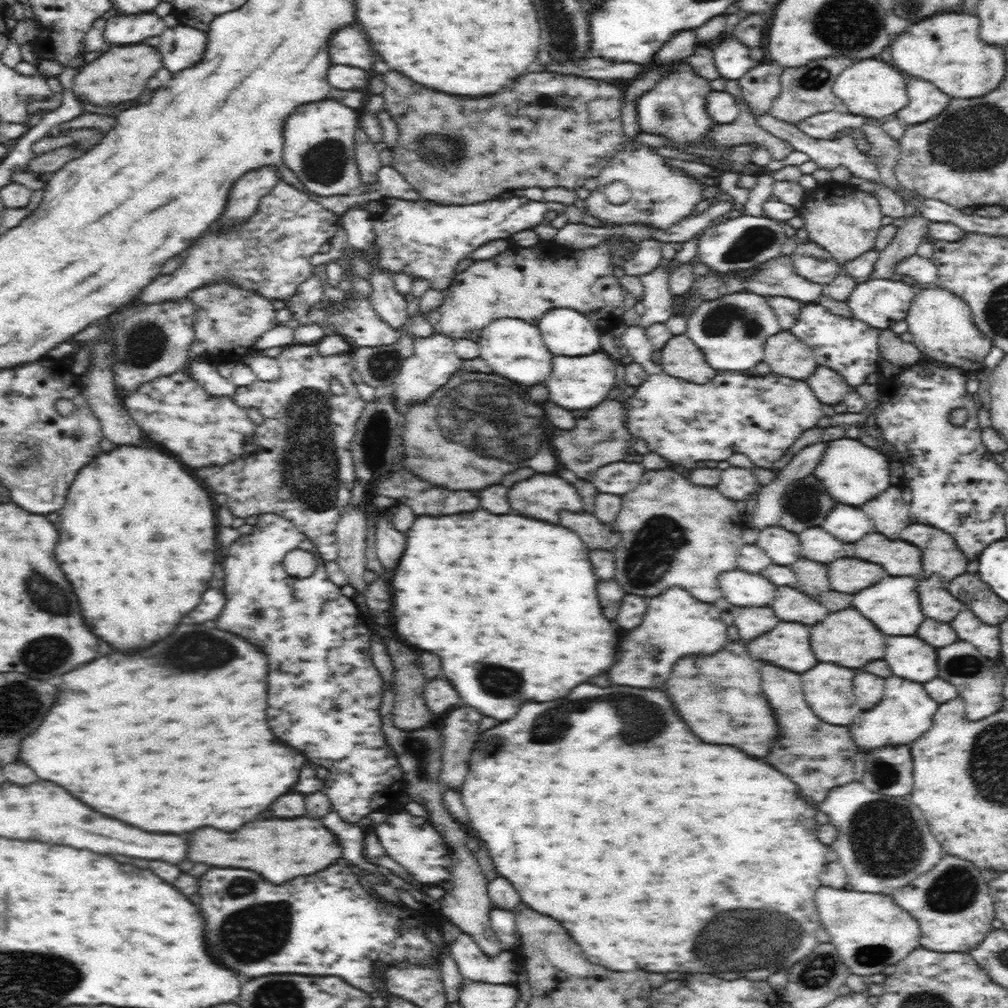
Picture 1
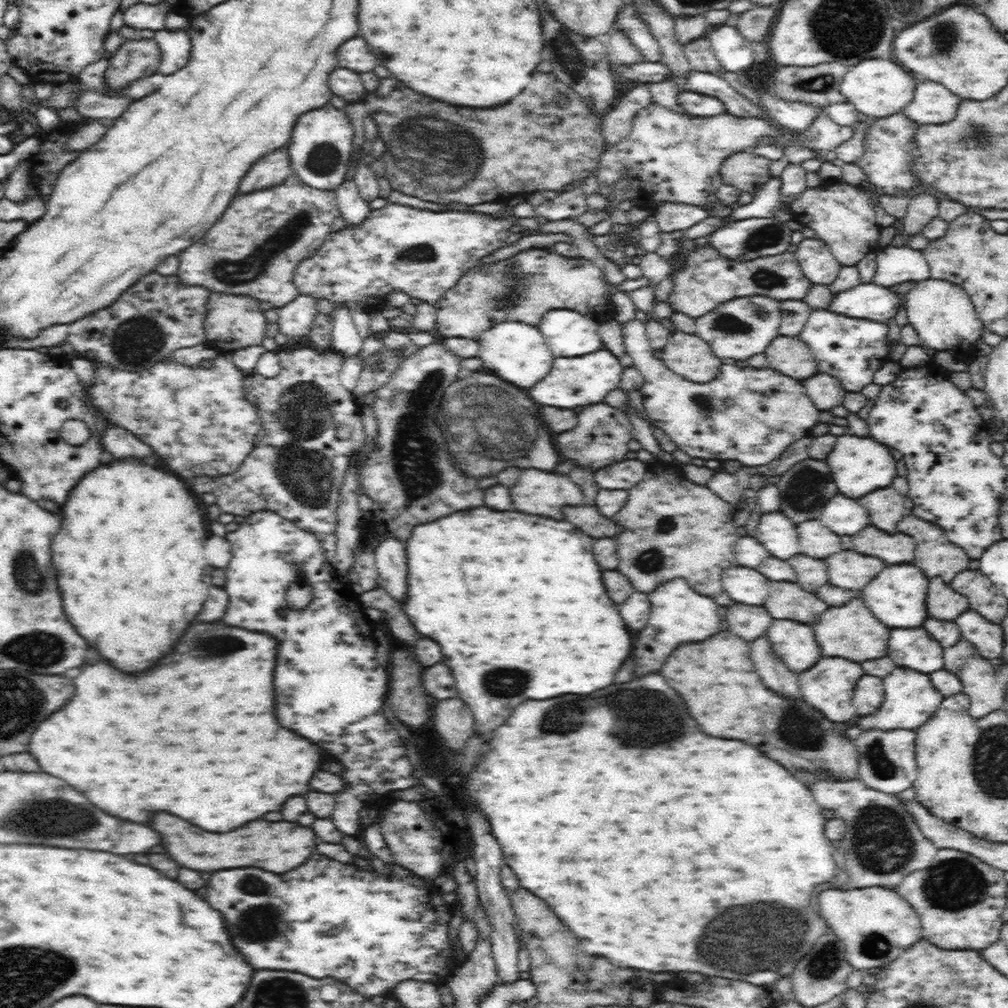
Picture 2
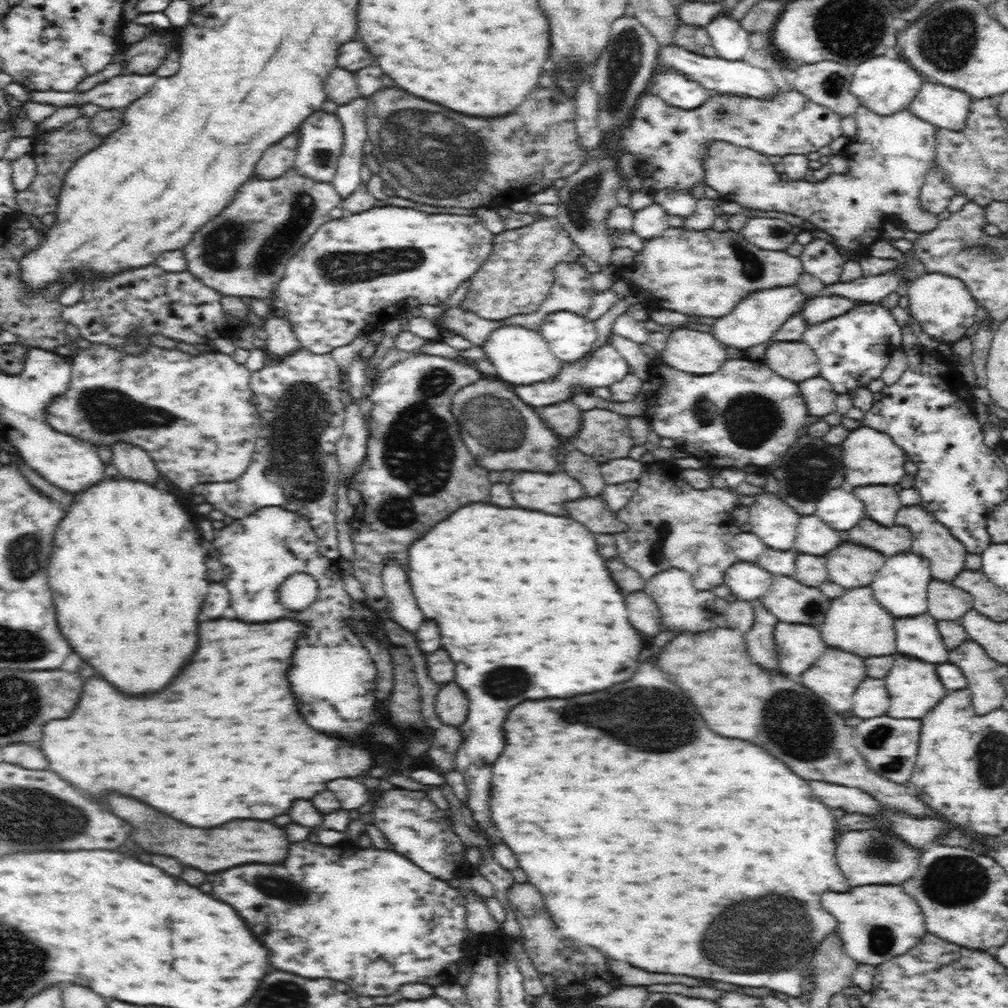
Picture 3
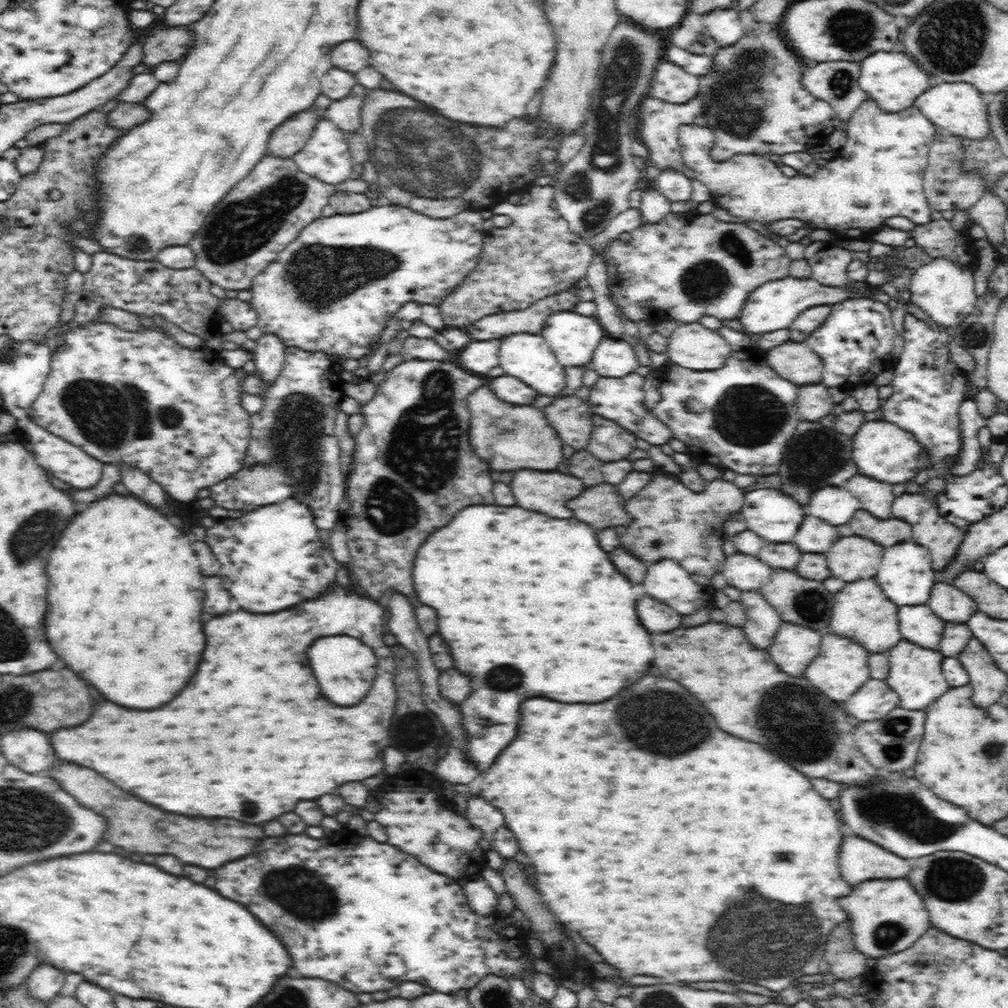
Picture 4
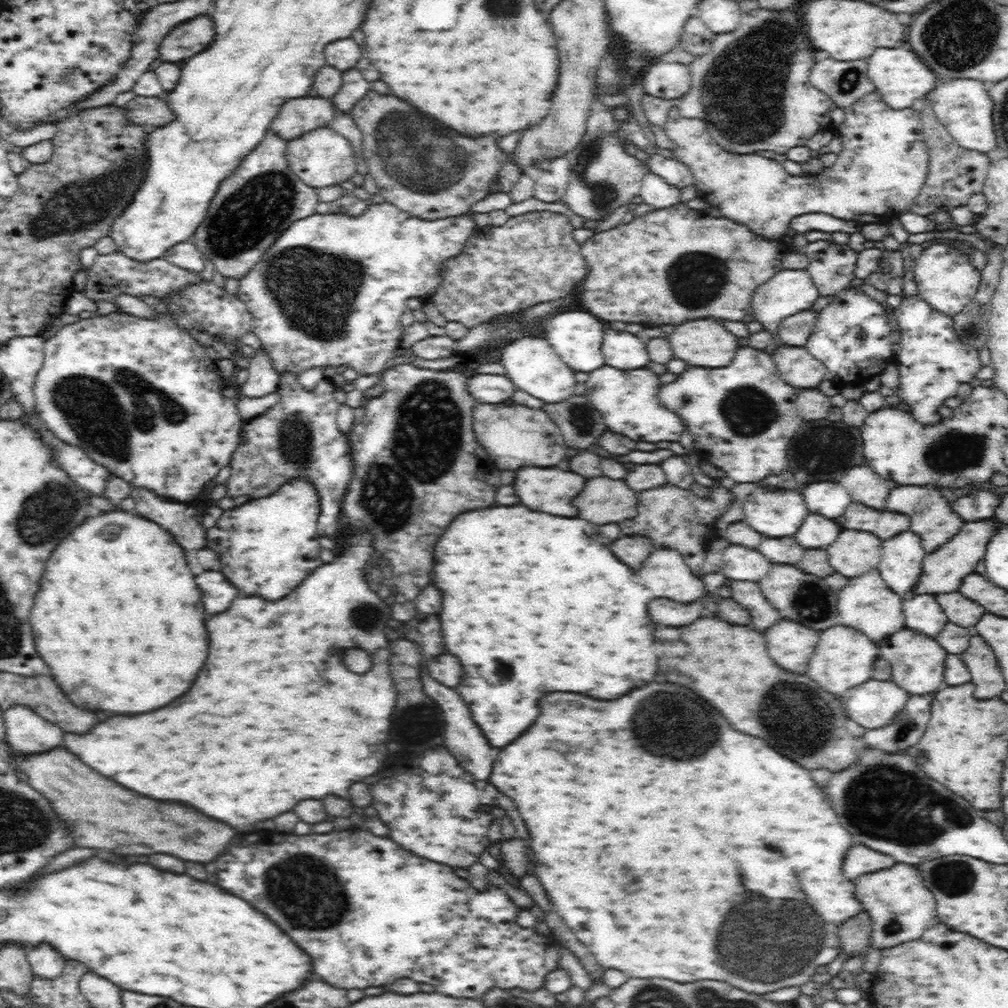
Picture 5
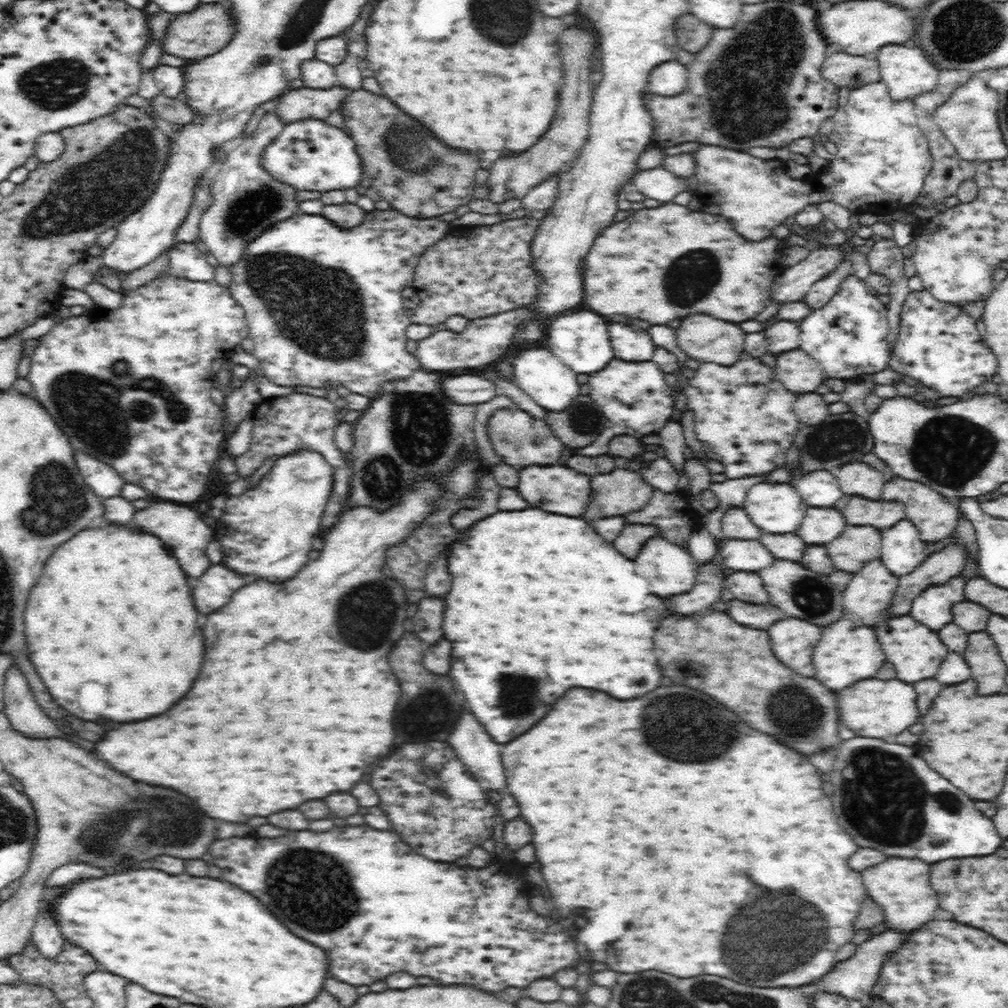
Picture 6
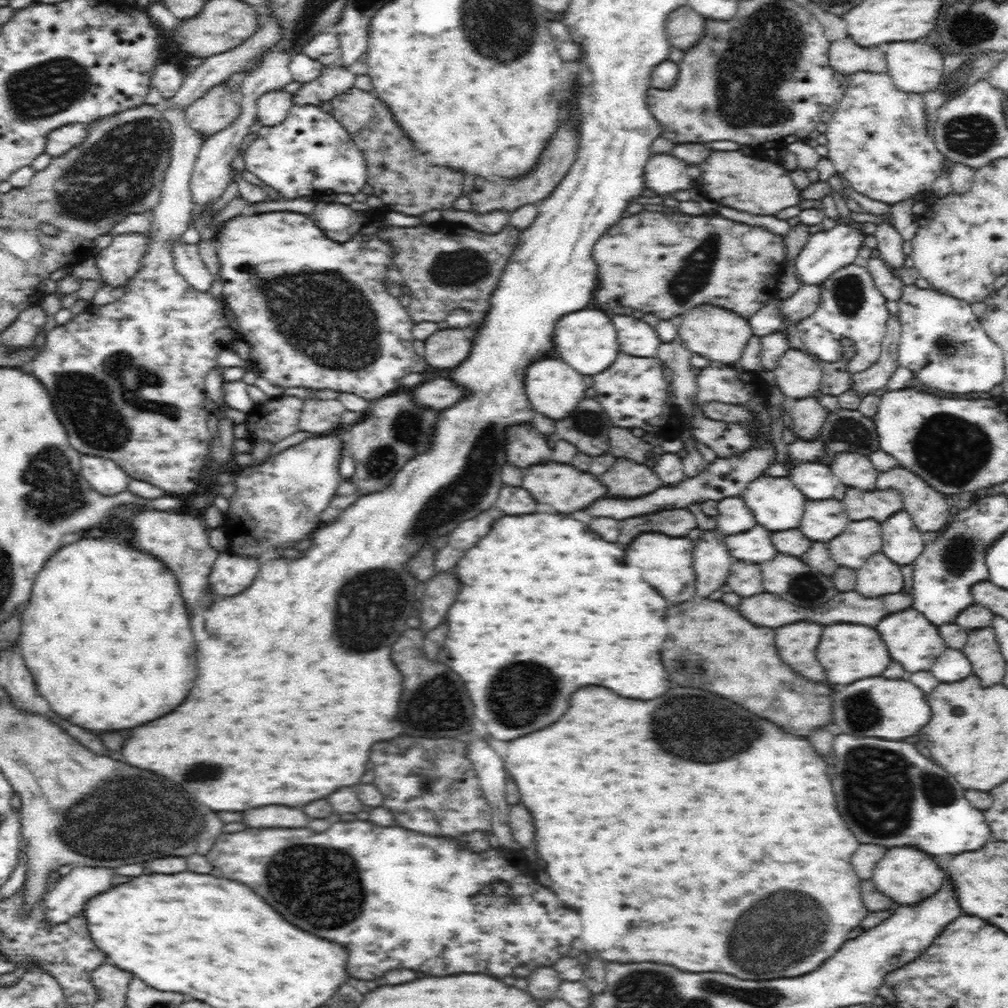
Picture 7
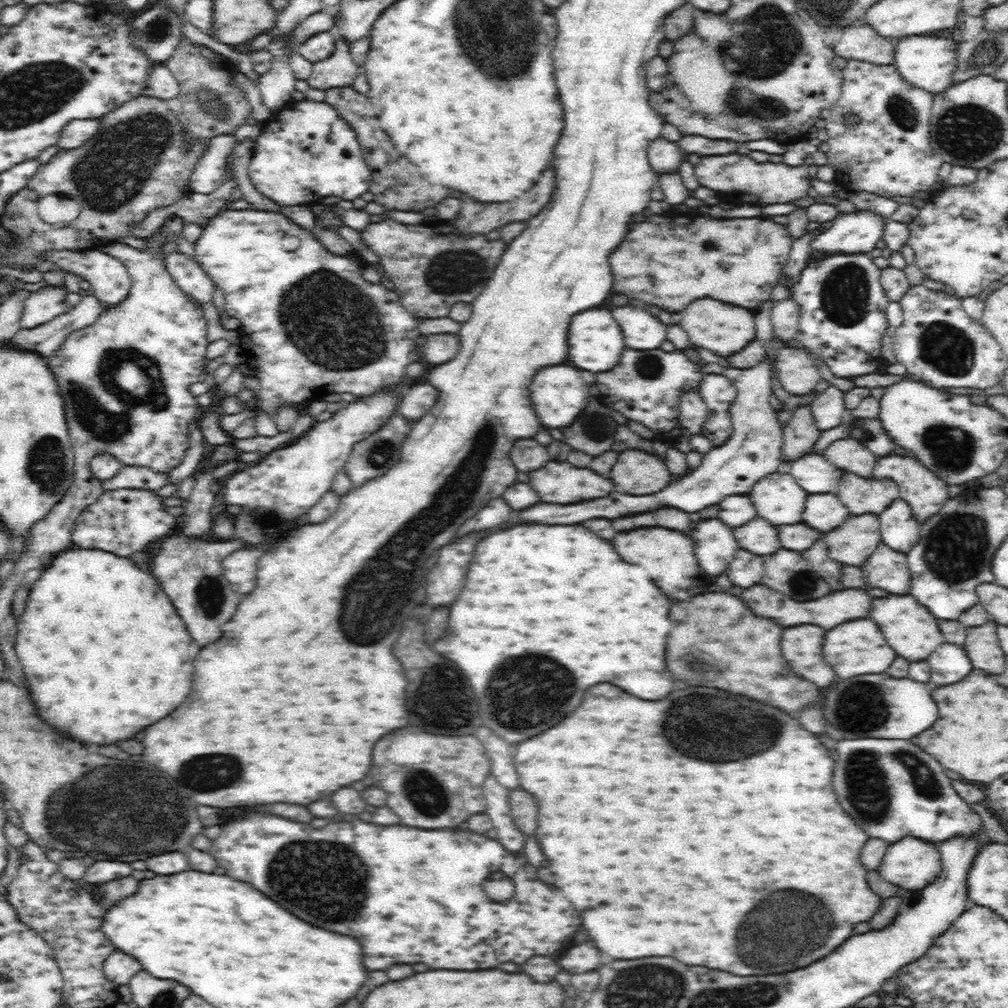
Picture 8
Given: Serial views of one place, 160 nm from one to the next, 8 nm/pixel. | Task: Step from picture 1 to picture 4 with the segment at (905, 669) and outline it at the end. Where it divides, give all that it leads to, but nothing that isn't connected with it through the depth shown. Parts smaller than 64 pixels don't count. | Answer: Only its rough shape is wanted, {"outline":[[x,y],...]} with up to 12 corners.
{"outline":[[926,604],[899,607],[902,638],[938,650],[946,622]]}

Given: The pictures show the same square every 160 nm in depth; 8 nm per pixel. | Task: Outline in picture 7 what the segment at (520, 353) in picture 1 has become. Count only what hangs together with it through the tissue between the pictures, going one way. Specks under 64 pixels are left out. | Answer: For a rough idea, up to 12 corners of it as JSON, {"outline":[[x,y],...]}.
{"outline":[[562,360],[528,364],[524,388],[558,421],[586,398],[584,376]]}

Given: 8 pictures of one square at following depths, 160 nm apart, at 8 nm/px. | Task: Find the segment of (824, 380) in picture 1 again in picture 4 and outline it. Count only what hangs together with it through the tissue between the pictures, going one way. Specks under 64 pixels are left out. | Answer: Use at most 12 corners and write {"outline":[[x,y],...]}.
{"outline":[[823,383],[799,386],[802,421],[825,418],[835,406]]}

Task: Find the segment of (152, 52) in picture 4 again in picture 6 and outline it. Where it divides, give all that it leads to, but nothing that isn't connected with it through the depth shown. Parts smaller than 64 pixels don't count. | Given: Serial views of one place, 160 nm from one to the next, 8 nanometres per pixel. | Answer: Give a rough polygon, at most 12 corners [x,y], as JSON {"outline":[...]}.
{"outline":[[223,3],[177,15],[163,52],[200,60],[228,44],[233,20]]}

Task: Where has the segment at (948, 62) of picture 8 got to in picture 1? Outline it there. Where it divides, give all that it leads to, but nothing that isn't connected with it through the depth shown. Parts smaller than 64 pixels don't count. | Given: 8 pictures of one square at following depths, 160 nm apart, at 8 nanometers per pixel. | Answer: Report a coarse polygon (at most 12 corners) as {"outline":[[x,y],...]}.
{"outline":[[880,60],[842,70],[832,92],[876,120],[909,102],[904,76]]}

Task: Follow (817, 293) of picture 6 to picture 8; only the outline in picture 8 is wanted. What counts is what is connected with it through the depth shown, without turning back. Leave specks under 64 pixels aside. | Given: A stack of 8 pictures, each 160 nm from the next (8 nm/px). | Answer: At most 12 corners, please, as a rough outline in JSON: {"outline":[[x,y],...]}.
{"outline":[[788,296],[771,310],[774,336],[795,340],[802,314]]}

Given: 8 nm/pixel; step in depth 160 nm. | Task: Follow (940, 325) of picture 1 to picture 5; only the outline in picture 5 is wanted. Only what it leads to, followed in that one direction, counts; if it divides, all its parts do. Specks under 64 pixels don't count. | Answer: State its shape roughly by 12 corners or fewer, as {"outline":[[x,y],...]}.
{"outline":[[967,242],[915,260],[917,296],[952,318],[981,282]]}

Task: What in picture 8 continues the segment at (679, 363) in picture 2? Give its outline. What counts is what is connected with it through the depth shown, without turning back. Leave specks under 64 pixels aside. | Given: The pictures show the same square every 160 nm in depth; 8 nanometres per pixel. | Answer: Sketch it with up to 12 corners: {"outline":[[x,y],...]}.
{"outline":[[696,300],[680,324],[720,356],[756,338],[752,312]]}

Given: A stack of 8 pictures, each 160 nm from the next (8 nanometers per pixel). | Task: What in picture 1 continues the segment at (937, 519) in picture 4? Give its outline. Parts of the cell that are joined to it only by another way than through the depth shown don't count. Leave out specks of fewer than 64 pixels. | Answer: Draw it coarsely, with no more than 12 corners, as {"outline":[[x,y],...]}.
{"outline":[[910,524],[900,540],[922,550],[926,578],[950,582],[966,572],[966,556],[938,528]]}

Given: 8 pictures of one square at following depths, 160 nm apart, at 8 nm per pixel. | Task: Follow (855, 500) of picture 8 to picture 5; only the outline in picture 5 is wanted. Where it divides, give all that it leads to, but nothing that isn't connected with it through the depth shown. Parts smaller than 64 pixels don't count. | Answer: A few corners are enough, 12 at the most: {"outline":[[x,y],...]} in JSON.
{"outline":[[852,502],[842,516],[848,530],[866,530],[882,540],[910,528],[908,516],[876,512]]}

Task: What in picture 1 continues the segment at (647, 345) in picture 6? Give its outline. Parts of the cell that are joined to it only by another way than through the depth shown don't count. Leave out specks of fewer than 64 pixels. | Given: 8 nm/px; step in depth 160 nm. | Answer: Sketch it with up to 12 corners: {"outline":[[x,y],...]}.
{"outline":[[606,352],[554,358],[550,402],[594,408],[615,386]]}

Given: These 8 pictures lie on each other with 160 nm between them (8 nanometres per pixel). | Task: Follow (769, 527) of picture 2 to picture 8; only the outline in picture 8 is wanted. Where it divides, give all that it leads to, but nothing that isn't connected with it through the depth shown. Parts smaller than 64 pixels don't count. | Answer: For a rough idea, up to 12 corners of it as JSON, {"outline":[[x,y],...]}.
{"outline":[[785,470],[750,490],[760,518],[774,526],[802,520],[806,492]]}

